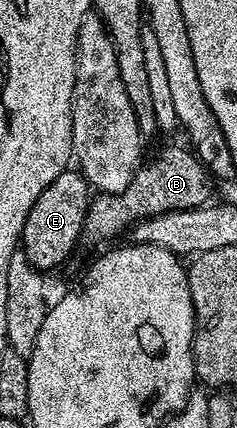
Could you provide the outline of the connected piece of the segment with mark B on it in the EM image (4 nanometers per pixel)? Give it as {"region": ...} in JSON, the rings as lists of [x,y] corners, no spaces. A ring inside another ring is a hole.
{"region":[[[170,145],[158,153],[155,161],[147,160],[139,168],[131,185],[119,193],[101,193],[91,196],[87,207],[86,221],[83,223],[81,240],[98,245],[101,241],[110,241],[122,232],[129,230],[135,222],[146,221],[161,213],[171,213],[181,209],[198,209],[211,200],[210,184],[212,178],[206,166],[198,160],[189,148],[181,149]]]}

